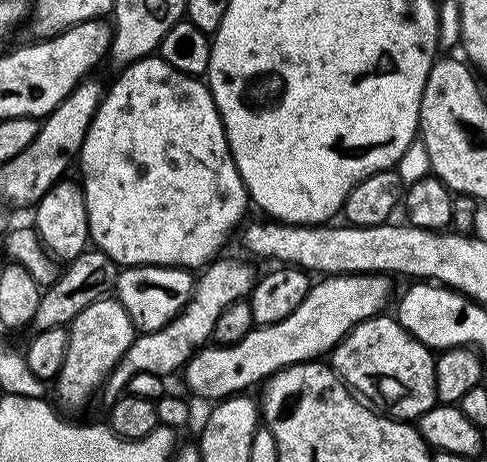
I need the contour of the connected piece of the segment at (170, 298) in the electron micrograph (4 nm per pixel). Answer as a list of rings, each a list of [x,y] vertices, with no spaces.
[[[129,266],[115,275],[114,297],[129,312],[129,320],[139,334],[165,328],[185,308],[191,299],[193,274],[182,266]]]

